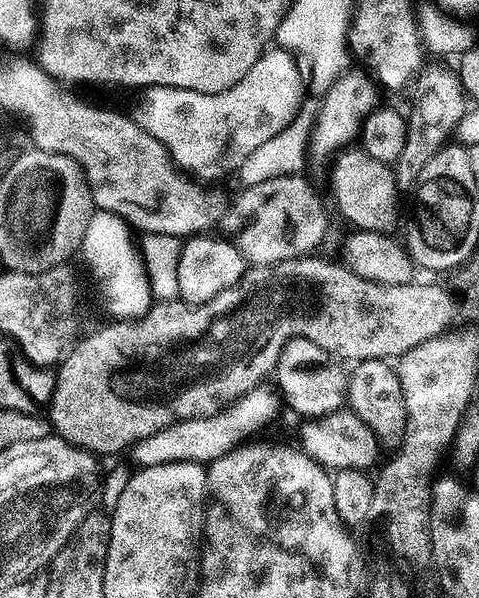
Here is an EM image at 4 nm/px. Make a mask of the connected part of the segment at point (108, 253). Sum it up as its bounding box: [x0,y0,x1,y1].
[82,210,154,320]

